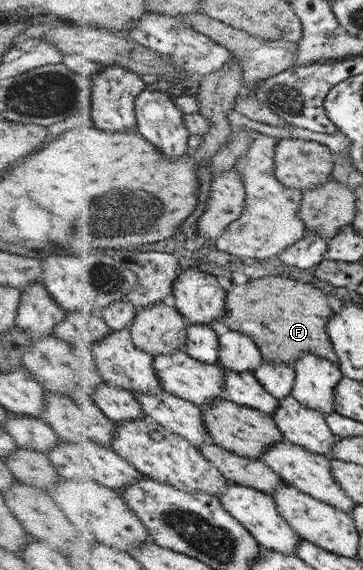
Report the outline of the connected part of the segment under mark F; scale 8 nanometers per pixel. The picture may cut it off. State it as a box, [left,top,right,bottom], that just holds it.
[221,274,338,366]

